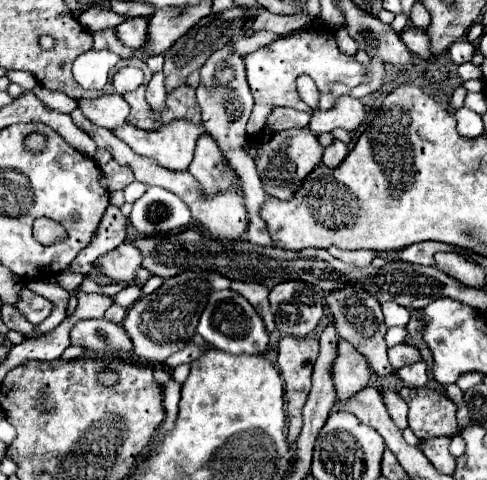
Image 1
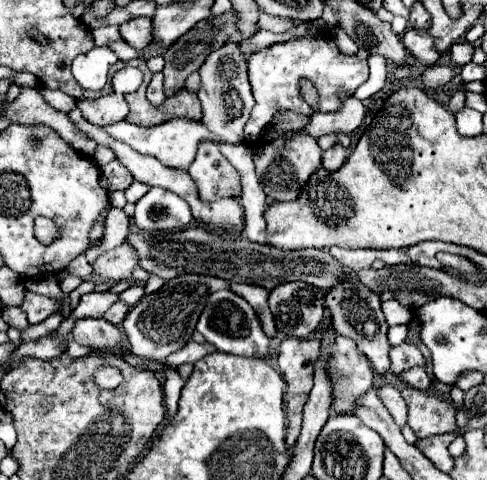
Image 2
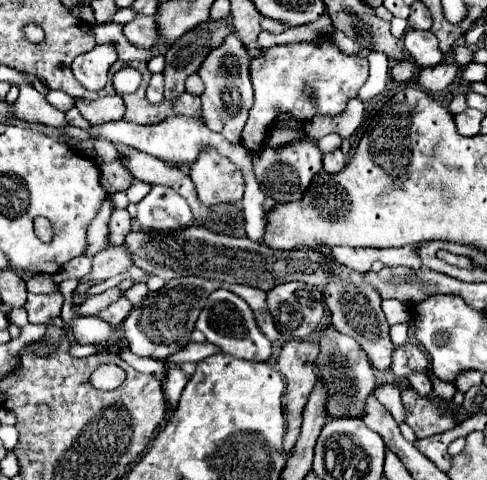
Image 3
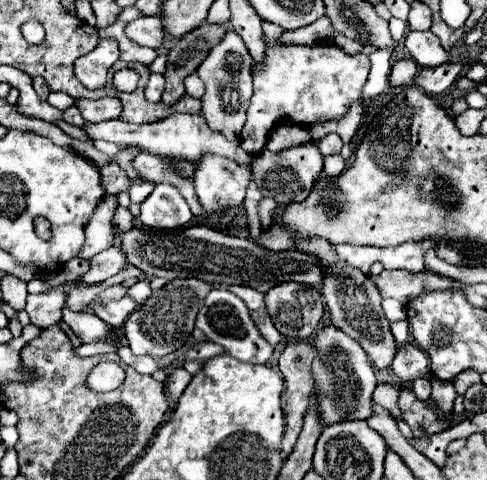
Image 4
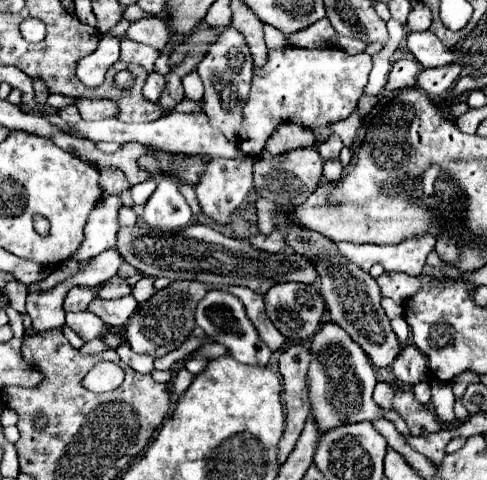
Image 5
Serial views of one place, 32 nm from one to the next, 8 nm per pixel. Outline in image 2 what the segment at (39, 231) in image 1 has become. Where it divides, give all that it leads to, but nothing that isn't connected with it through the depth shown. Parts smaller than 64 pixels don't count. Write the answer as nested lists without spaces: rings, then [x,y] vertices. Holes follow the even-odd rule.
[[[36,218],[34,228],[40,228],[40,242],[42,244],[52,244],[52,240],[56,240],[56,236],[60,234],[60,228],[56,228],[52,224],[52,220],[48,220],[48,218]]]

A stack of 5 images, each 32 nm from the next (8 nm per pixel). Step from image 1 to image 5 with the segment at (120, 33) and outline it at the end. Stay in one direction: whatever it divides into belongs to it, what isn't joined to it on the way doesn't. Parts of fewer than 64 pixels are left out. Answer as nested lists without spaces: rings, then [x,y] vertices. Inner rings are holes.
[[[142,18],[130,24],[130,28],[126,30],[126,36],[134,42],[140,44],[148,44],[156,50],[162,50],[164,44],[168,42],[168,34],[166,34],[166,24],[160,18]]]

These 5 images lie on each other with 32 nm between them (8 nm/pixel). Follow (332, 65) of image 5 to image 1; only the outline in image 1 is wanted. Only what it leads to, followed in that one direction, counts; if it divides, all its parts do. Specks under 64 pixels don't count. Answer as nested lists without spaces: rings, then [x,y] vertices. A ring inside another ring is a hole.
[[[314,28],[312,32],[308,32],[308,30],[290,32],[286,36],[280,36],[278,40],[270,42],[268,46],[246,54],[244,64],[246,64],[248,84],[250,84],[254,102],[256,102],[252,116],[248,120],[248,136],[254,136],[260,132],[260,128],[264,128],[266,116],[276,106],[290,106],[294,110],[312,112],[312,108],[306,106],[296,92],[296,86],[294,86],[296,76],[308,74],[316,82],[316,86],[320,90],[318,110],[328,110],[336,102],[328,92],[330,82],[344,82],[346,86],[358,86],[364,76],[364,68],[352,56],[346,56],[338,50],[338,44],[336,44],[332,30],[326,30],[326,28]]]

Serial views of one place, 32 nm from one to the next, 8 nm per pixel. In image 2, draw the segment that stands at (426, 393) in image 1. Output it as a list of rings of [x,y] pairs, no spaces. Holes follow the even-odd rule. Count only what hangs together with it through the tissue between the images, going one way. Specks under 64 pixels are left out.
[[[404,388],[402,398],[408,404],[408,426],[414,430],[418,438],[430,438],[446,432],[456,432],[456,408],[450,400],[444,400],[442,396],[436,396],[430,392],[420,392],[418,388]]]

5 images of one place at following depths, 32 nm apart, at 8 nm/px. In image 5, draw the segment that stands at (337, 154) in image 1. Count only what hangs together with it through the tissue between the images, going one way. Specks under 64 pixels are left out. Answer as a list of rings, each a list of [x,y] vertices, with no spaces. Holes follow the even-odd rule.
[[[328,158],[326,162],[324,162],[324,178],[326,180],[340,180],[340,176],[342,176],[342,162],[340,162],[340,158]]]

